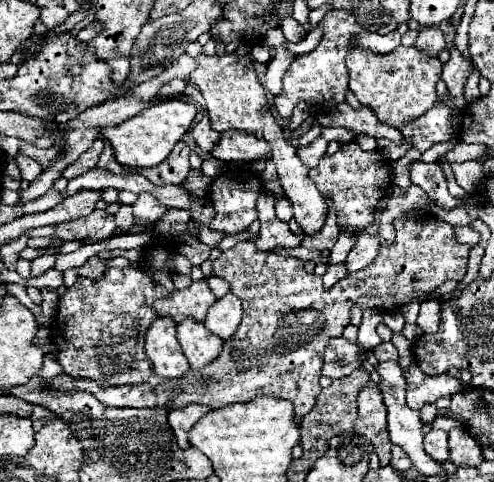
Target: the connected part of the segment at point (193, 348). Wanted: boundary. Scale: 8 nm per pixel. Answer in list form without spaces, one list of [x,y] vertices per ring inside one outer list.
[[[193,318],[177,324],[177,338],[193,370],[201,370],[209,362],[213,362],[223,346],[223,340],[219,336],[211,334],[203,326],[203,322],[197,322]]]

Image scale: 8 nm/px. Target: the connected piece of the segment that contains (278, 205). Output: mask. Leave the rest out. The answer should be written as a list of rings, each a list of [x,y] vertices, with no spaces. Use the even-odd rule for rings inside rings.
[[[275,198],[275,210],[277,210],[277,218],[283,222],[289,222],[293,218],[293,210],[291,210],[291,202],[285,198]]]

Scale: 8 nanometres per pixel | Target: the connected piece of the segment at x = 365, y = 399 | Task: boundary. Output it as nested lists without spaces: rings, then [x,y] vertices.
[[[371,380],[361,386],[357,404],[359,416],[355,420],[355,432],[375,446],[381,466],[389,465],[391,442],[387,438],[387,410],[383,410],[383,394],[379,394],[379,386]]]

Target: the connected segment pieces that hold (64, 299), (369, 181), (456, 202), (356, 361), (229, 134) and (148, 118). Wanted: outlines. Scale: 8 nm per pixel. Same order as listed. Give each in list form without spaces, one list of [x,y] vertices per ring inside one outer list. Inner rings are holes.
[[[135,266],[109,268],[99,282],[89,278],[77,278],[75,286],[67,288],[61,296],[57,316],[51,324],[51,338],[57,346],[57,362],[69,376],[95,380],[103,388],[145,382],[153,374],[151,362],[145,354],[145,332],[157,318],[153,302],[167,294],[169,292],[161,284],[153,282],[143,270]]]
[[[357,142],[343,144],[333,156],[323,156],[319,166],[309,172],[309,178],[317,184],[319,192],[329,196],[337,208],[337,224],[343,226],[363,226],[373,222],[375,202],[379,202],[387,188],[391,186],[391,166],[381,150],[365,152]]]
[[[413,162],[409,164],[409,174],[411,174],[411,180],[415,186],[423,188],[425,194],[431,198],[431,202],[435,202],[439,208],[443,210],[451,210],[451,208],[457,208],[465,202],[471,200],[473,194],[467,194],[465,198],[455,198],[449,194],[447,190],[447,182],[445,182],[445,174],[441,170],[439,164],[431,162],[431,164],[425,164],[425,162]]]
[[[343,336],[333,338],[325,350],[325,364],[323,376],[329,378],[343,378],[349,376],[353,370],[361,368],[365,362],[365,348],[359,342],[349,342]]]
[[[227,130],[223,132],[219,144],[211,152],[213,158],[219,158],[223,162],[255,162],[255,160],[267,160],[271,158],[271,148],[263,138],[257,138],[249,132],[235,132]]]
[[[159,100],[145,110],[141,110],[137,116],[129,118],[123,122],[123,126],[113,126],[103,130],[103,138],[111,142],[115,150],[115,158],[121,166],[127,168],[147,168],[147,166],[157,166],[163,162],[173,146],[183,138],[183,134],[191,128],[191,122],[197,114],[197,108],[193,102],[185,100]]]

